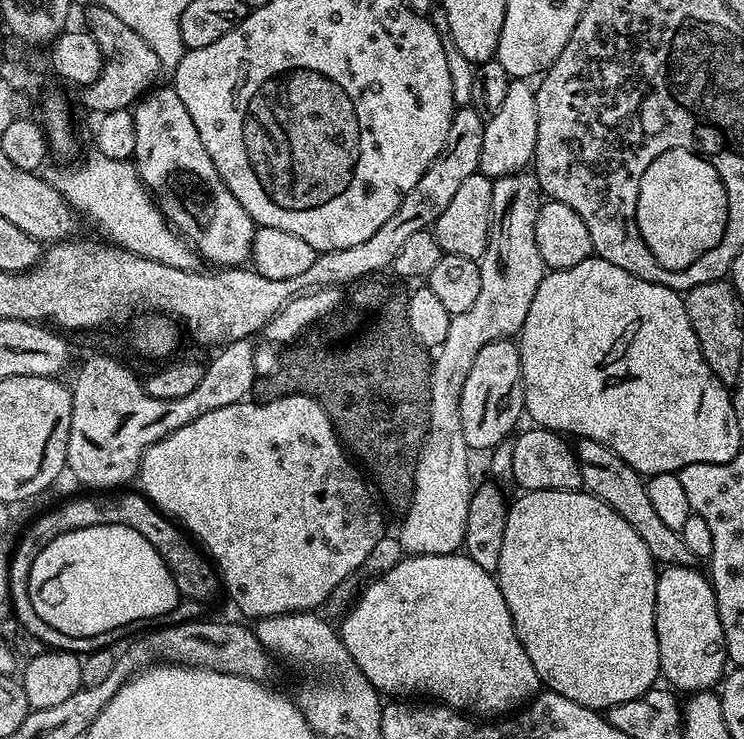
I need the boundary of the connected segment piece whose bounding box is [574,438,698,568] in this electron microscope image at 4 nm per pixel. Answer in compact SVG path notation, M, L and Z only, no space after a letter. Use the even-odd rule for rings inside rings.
M577 439L574 447L582 470L583 491L589 492L600 500L605 500L618 515L626 518L626 522L630 522L630 526L638 530L638 538L646 542L646 550L650 550L653 560L664 566L697 567L696 556L690 554L686 542L682 542L680 533L670 530L670 526L666 526L666 522L658 518L658 513L654 511L654 506L646 495L646 480L641 473L634 471L622 458L618 458L614 450L593 440Z

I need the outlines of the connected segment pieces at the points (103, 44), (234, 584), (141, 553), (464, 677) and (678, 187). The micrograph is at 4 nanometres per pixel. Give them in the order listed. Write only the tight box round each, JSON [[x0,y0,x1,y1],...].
[[83,6,162,114],[138,394,384,618],[28,524,181,638],[338,554,541,718],[632,145,728,272]]

